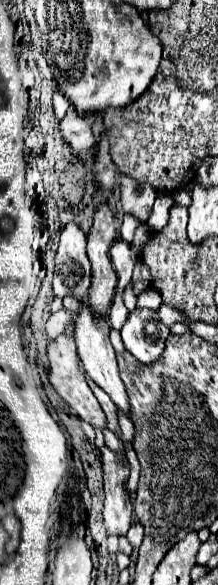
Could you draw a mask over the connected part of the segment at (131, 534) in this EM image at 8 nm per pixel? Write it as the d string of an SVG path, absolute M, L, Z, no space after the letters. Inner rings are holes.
M136 522L130 530L128 530L128 534L126 534L126 538L128 538L128 542L132 544L132 548L134 548L134 554L136 554L136 550L140 548L140 544L142 544L142 536L144 536L144 528L140 528L140 524Z

